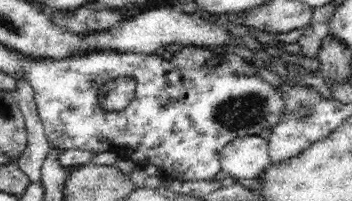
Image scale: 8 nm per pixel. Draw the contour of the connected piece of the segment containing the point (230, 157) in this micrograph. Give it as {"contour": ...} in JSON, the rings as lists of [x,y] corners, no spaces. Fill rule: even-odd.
{"contour":[[[258,134],[237,137],[221,151],[221,173],[242,180],[258,178],[270,163],[269,155],[269,141]]]}

